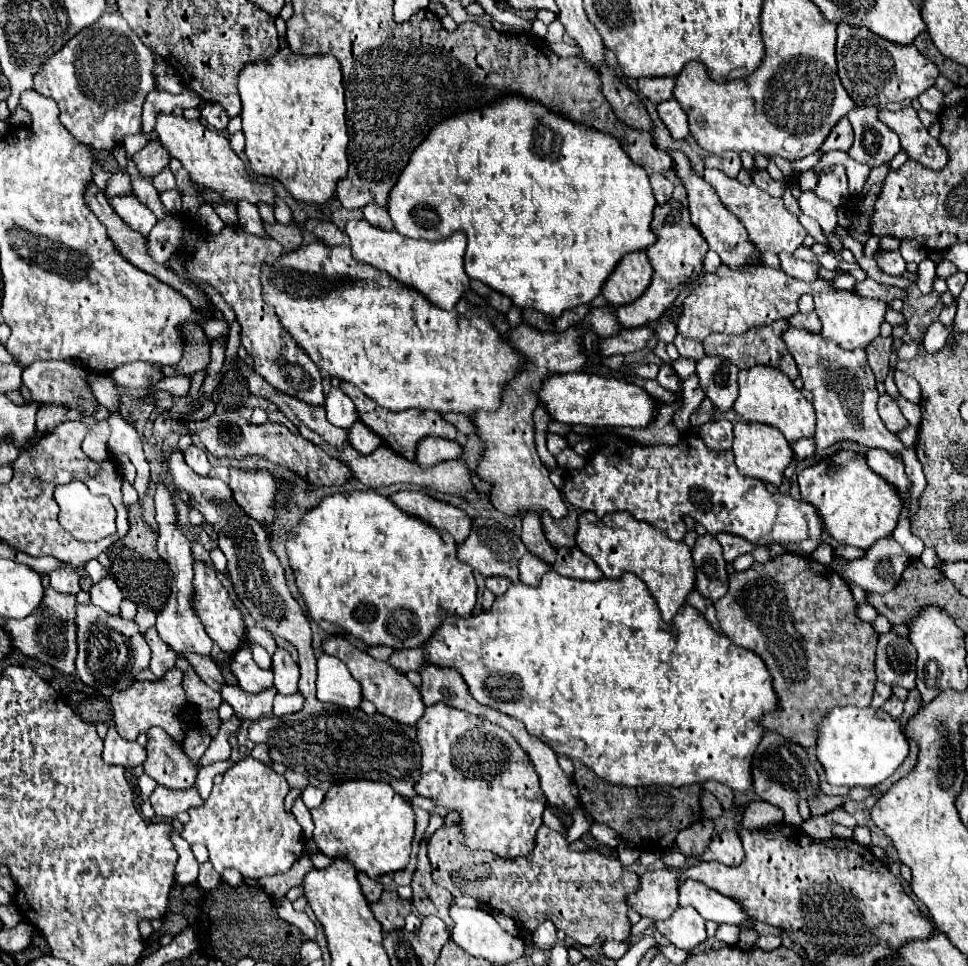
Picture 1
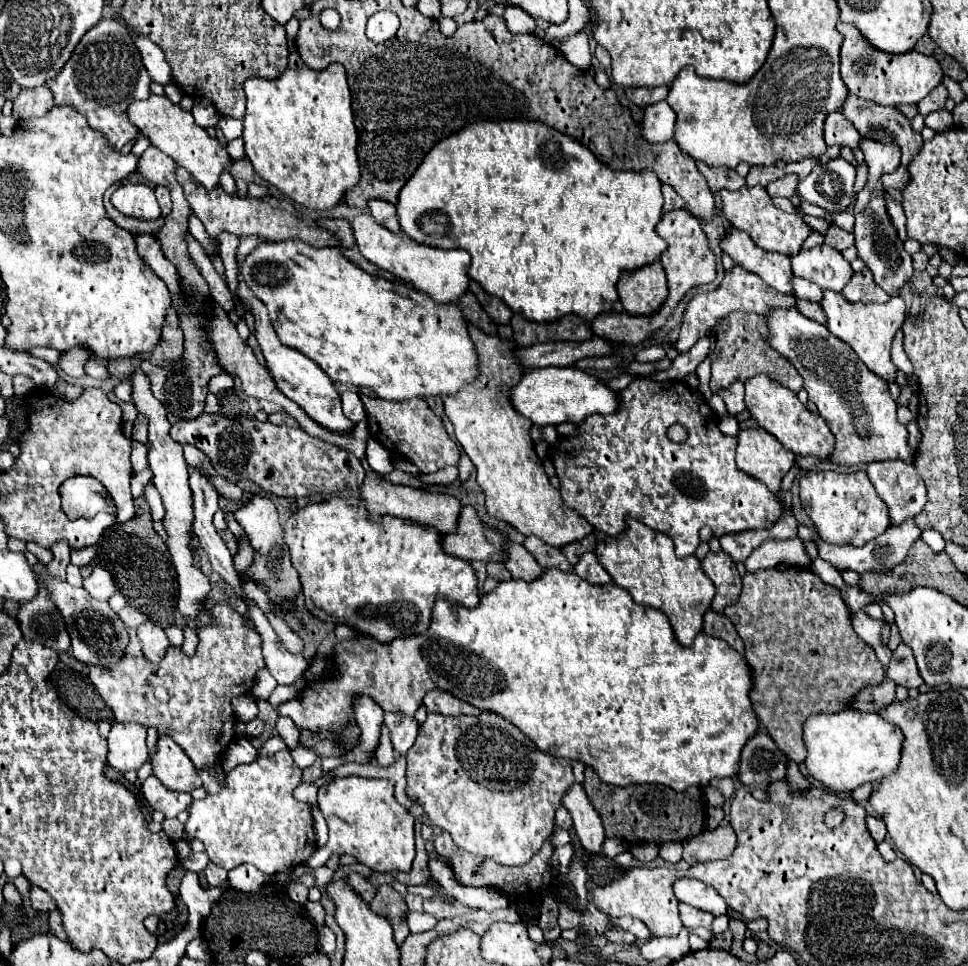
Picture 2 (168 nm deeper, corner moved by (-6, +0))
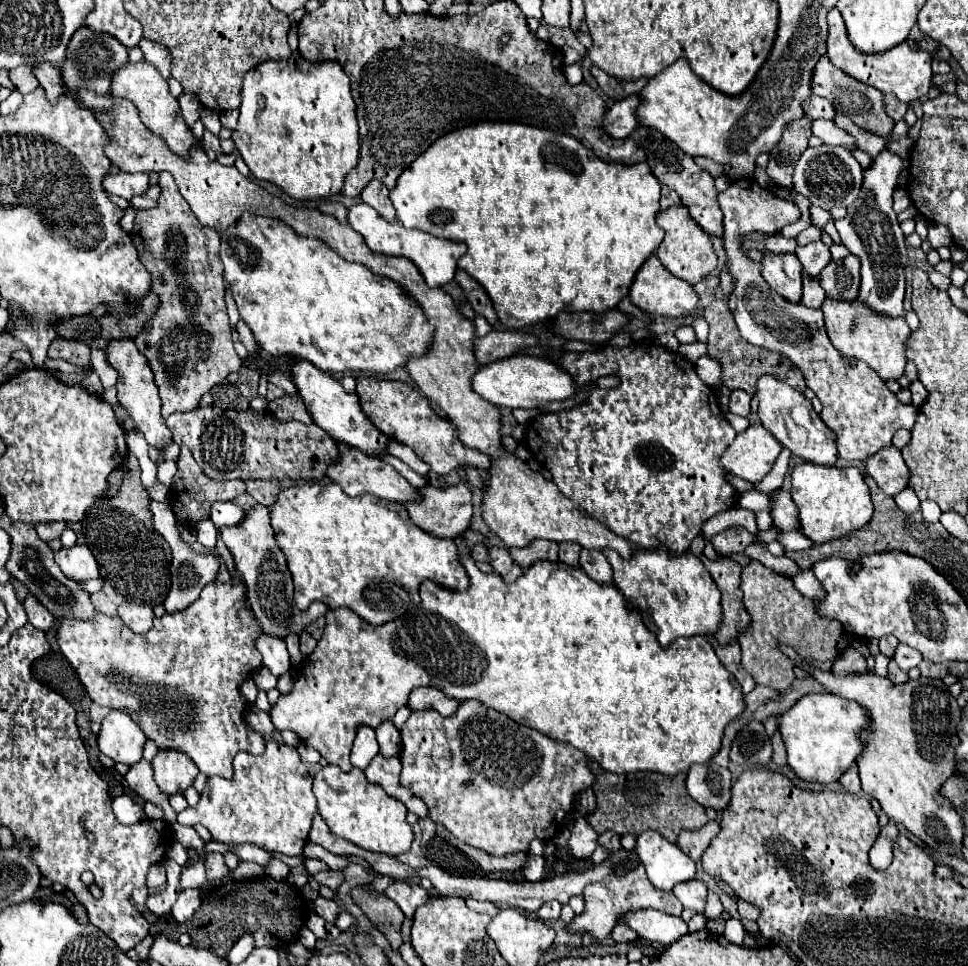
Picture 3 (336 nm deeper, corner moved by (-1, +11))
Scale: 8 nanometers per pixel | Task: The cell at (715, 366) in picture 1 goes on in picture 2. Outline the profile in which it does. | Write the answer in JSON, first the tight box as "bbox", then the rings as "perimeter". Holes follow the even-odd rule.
{"bbox":[718,382,744,416],"perimeter":[[[732,382],[728,388],[718,390],[718,396],[722,396],[728,414],[736,416],[738,412],[742,412],[744,406],[744,382]]]}

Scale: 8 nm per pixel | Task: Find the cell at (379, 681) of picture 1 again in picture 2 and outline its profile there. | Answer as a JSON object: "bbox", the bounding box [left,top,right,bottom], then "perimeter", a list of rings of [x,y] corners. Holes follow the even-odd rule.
{"bbox":[384,712,420,754],"perimeter":[[[384,712],[384,722],[390,728],[390,736],[392,736],[392,746],[398,754],[406,754],[418,732],[420,732],[420,724],[414,716],[406,716],[402,712]]]}

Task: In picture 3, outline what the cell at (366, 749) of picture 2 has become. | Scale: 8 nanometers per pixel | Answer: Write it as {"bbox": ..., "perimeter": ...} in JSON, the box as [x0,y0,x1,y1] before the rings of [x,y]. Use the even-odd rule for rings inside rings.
{"bbox":[351,727,379,769],"perimeter":[[[371,727],[359,729],[351,749],[351,763],[357,769],[365,769],[377,753],[379,753],[379,743],[375,739],[375,731]]]}

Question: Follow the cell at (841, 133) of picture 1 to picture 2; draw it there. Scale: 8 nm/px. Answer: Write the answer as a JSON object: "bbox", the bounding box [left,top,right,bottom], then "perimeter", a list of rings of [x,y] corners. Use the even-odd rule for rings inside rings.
{"bbox":[824,112,860,148],"perimeter":[[[832,112],[832,116],[828,116],[824,124],[824,140],[826,146],[856,148],[856,144],[860,142],[860,134],[854,128],[854,124],[850,124],[850,120],[844,118],[842,112]]]}

